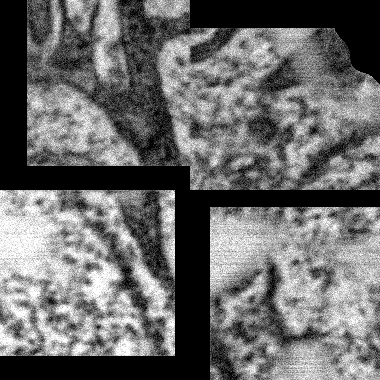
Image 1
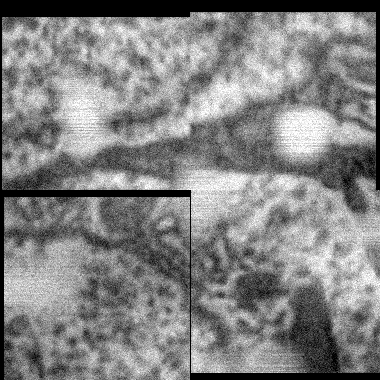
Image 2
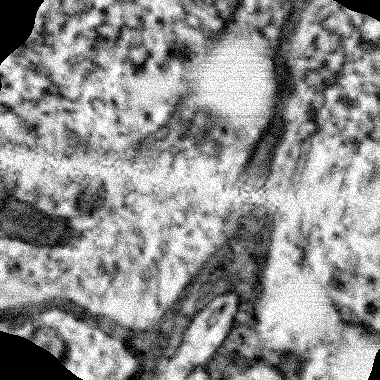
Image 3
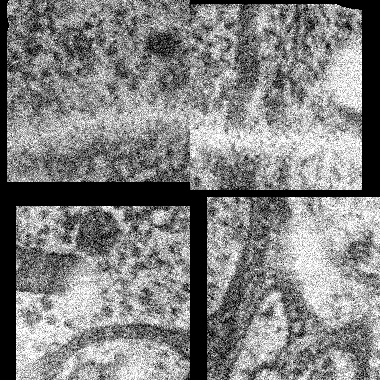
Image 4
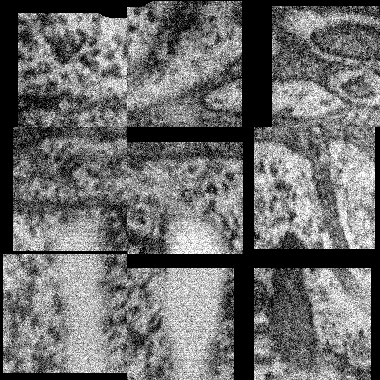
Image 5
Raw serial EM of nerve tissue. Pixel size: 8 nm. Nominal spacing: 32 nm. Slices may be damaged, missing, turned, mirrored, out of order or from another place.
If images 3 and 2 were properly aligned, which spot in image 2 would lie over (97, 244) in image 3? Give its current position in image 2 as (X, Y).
(306, 255)

